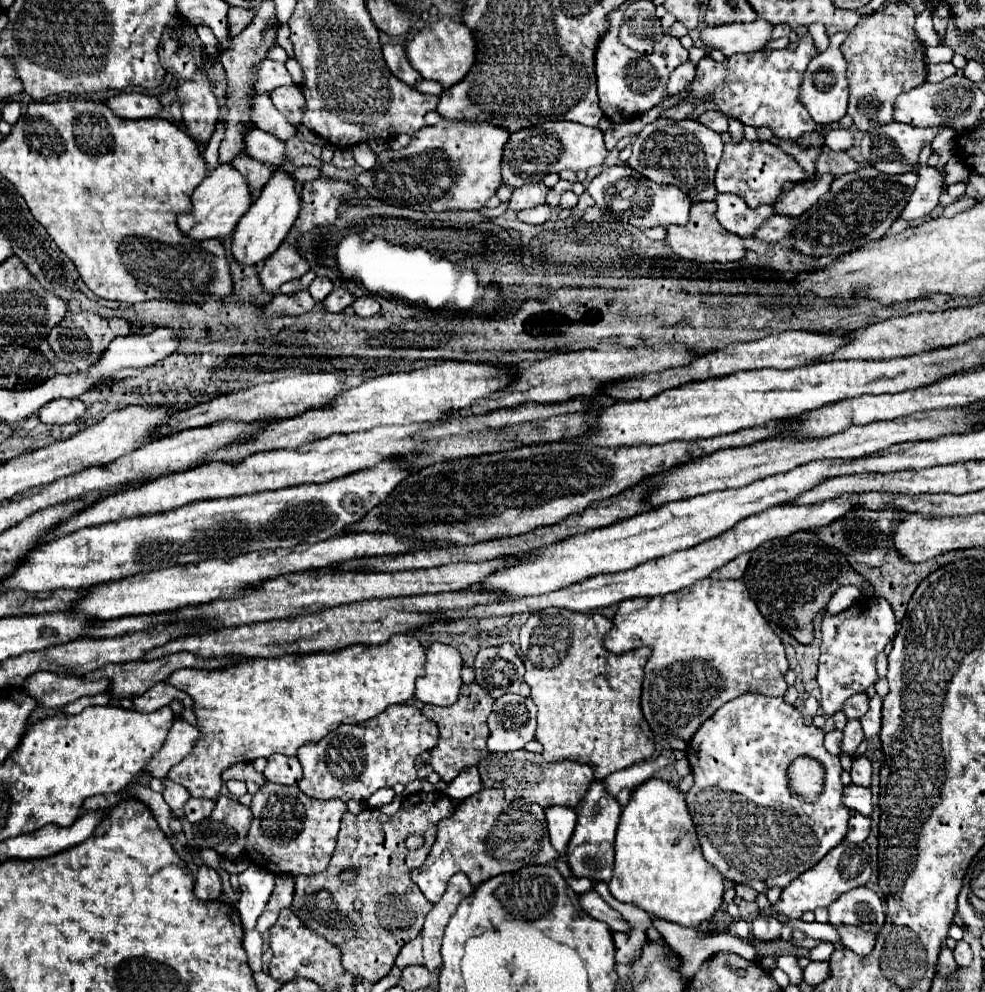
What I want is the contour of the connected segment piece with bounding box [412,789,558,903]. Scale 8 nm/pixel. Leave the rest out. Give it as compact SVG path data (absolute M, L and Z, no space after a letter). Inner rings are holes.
M482 789L464 799L452 817L438 823L438 835L422 867L412 871L412 881L420 887L430 903L438 903L446 891L446 883L454 873L468 875L470 883L478 887L482 881L514 871L526 865L544 865L558 859L550 845L544 809L522 799L506 801L502 789Z

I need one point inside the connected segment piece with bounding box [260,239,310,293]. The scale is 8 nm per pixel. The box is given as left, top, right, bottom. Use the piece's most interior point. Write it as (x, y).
(286, 263)

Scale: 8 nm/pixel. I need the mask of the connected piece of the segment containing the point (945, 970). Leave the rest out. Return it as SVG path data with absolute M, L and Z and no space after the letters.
M944 947L940 951L940 957L938 957L938 965L936 965L938 973L942 975L950 975L954 969L956 969L956 961L954 961L954 955L952 955L952 949Z

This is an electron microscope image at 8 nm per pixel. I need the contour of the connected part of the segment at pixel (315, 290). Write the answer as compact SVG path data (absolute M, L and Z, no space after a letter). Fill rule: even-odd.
M316 277L316 279L312 281L312 285L308 287L310 295L314 295L316 301L322 301L332 289L334 289L334 281L330 281L328 277Z

